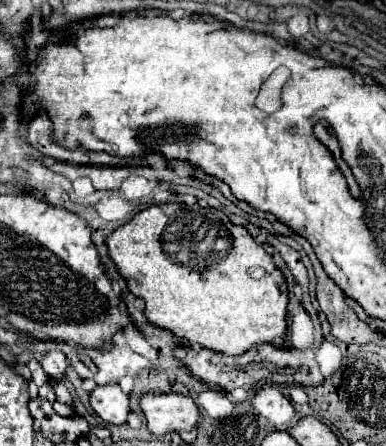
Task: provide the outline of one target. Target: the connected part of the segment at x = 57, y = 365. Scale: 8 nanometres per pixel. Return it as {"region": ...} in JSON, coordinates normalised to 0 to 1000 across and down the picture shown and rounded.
{"region":[[[119,787],[119,791],[109,791],[109,800],[104,800],[104,818],[109,818],[109,827],[124,836],[130,850],[150,854],[150,850],[161,850],[166,827],[171,827],[176,814],[171,814],[171,800],[166,800],[161,787]]]}

